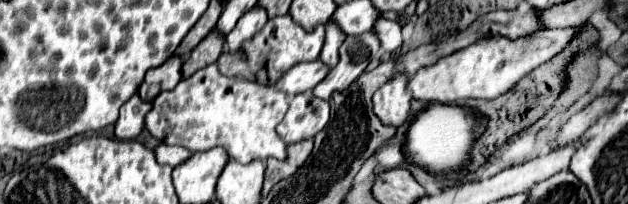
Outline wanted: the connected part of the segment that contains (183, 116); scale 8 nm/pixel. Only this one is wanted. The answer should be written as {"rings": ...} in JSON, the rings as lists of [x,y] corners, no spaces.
{"rings":[[[216,63],[200,69],[188,79],[182,79],[172,91],[162,91],[152,101],[152,111],[146,115],[146,129],[160,139],[166,145],[180,145],[188,151],[208,151],[212,147],[226,147],[230,157],[242,165],[260,159],[266,161],[268,157],[274,157],[278,161],[286,159],[286,143],[278,137],[276,125],[284,119],[284,113],[288,111],[288,97],[278,91],[276,87],[262,87],[250,81],[240,79],[228,79],[218,69]]]}

